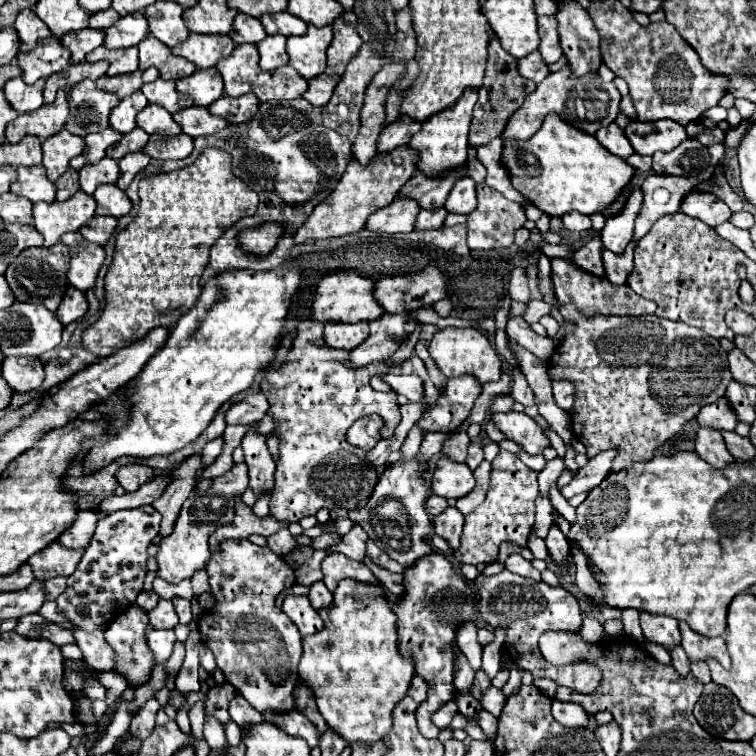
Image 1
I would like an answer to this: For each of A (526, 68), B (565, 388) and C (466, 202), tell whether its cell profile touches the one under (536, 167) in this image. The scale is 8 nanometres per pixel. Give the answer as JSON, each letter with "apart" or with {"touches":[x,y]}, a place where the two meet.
{"A":"apart","B":"apart","C":"apart"}

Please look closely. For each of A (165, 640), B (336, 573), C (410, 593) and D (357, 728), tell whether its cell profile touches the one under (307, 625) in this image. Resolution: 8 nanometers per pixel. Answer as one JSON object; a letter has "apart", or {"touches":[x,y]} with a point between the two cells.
{"A":"apart","B":"apart","C":"apart","D":{"touches":[320,629]}}

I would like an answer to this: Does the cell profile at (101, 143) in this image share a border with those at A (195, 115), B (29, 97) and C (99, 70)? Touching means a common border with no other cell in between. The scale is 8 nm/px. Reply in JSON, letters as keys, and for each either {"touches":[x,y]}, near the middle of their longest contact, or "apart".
{"A":"apart","B":"apart","C":"apart"}

